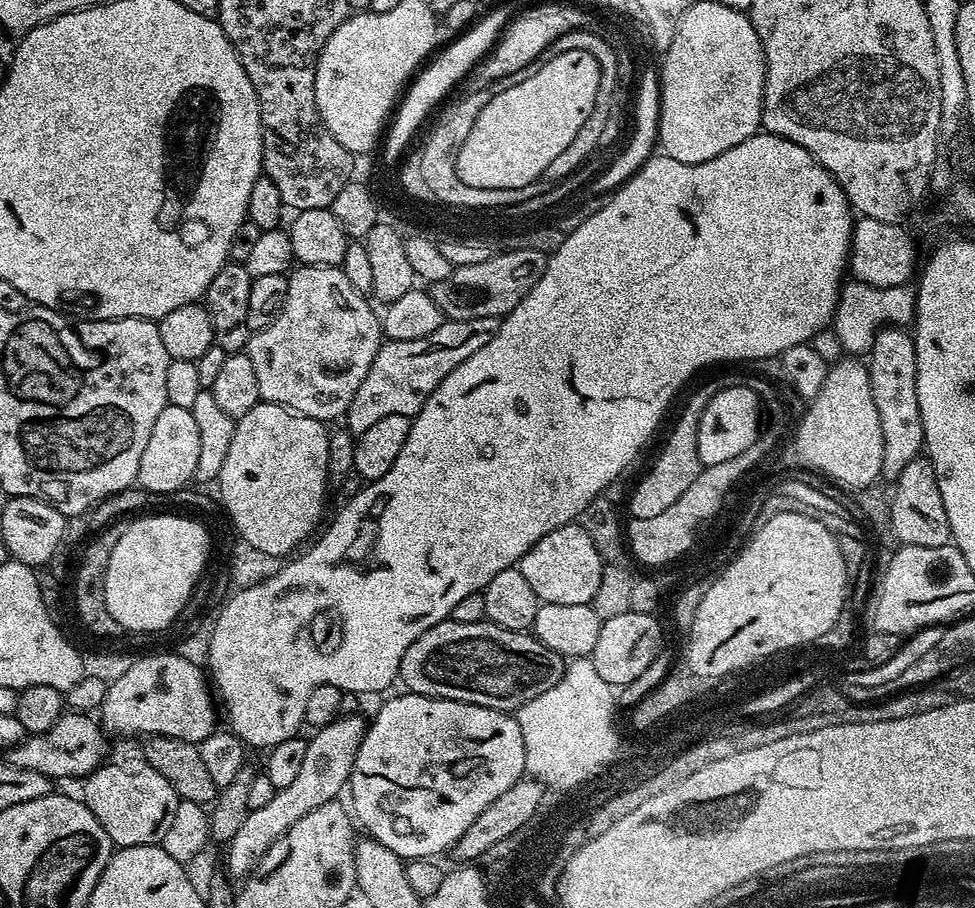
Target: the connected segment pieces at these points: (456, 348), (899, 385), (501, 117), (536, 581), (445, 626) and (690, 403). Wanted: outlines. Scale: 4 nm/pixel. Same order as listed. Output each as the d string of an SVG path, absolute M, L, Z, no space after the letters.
M501 317L494 318L470 318L469 320L445 319L434 334L426 334L426 338L414 338L413 340L385 339L381 343L378 354L374 354L374 362L370 362L370 370L366 378L362 378L362 386L354 393L354 402L350 402L346 413L347 431L353 436L362 435L374 422L386 418L389 414L402 414L406 417L414 417L418 410L438 390L438 382L454 370L470 354L482 350L494 334L498 334L498 326Z
M885 326L876 334L872 351L866 360L868 377L874 390L874 402L878 406L878 418L882 422L883 479L895 481L898 474L914 457L921 455L924 447L922 414L918 410L918 358L913 333L904 326Z
M568 52L568 56L560 56L560 60L552 60L548 68L535 72L536 76L532 76L532 80L524 80L524 84L518 84L510 90L494 94L494 98L490 98L490 102L487 102L482 112L478 114L473 130L462 143L462 148L458 150L456 164L458 178L468 180L470 184L488 184L496 188L501 188L503 184L524 184L524 180L532 180L532 176L536 176L536 172L540 172L540 168L544 168L544 164L548 164L548 160L552 160L552 156L556 156L556 152L560 152L560 148L564 148L564 144L572 140L572 132L576 132L576 128L580 128L580 120L588 116L588 108L592 108L592 96L596 96L596 63L594 60L594 56L584 56L584 52Z
M579 522L558 526L558 530L550 530L550 534L542 537L520 559L518 565L526 582L530 582L530 587L541 602L562 606L591 604L598 590L598 582L602 582L602 570L605 566L594 542L590 542L590 534L586 534Z
M449 618L441 624L435 624L408 644L406 654L402 654L398 680L405 684L404 688L409 693L472 703L474 706L486 706L512 714L517 708L530 702L530 698L546 694L550 686L564 677L565 667L565 657L550 650L550 646L542 646L540 639L528 632L506 630L497 624L488 623L487 619L463 624Z
M716 376L713 380L708 380L688 401L684 404L684 409L680 412L680 417L676 420L676 425L672 428L672 433L668 436L668 441L664 444L664 449L656 456L656 461L652 464L652 469L641 478L636 484L636 489L632 492L632 497L628 500L628 508L631 519L654 518L662 514L662 510L674 506L682 494L686 494L686 486L698 478L702 467L698 458L698 422L702 410L723 388L734 386L738 382L736 376Z

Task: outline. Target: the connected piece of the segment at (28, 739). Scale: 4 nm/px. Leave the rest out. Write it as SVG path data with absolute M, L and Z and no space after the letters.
M65 711L64 715L42 734L25 735L24 741L7 749L6 760L25 770L34 770L59 782L63 776L87 777L89 772L101 767L108 752L108 740L103 727L91 715Z

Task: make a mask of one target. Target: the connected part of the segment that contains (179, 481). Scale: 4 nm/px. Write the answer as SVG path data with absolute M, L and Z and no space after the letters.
M168 403L150 429L146 450L142 450L142 462L138 462L136 484L148 492L178 492L189 487L198 466L198 449L198 425L194 423L192 409Z

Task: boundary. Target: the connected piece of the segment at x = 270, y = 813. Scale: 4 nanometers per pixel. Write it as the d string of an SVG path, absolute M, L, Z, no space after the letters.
M363 715L340 716L330 726L315 729L311 733L306 754L304 755L302 766L298 766L298 774L294 777L294 782L290 786L276 789L274 798L270 798L267 806L257 803L252 812L245 815L242 826L238 829L238 834L228 841L226 851L228 851L228 869L229 877L244 878L255 869L256 863L266 854L266 850L298 818L306 818L310 810L318 810L318 806L337 799L341 794L340 791L349 787L352 779L352 771L355 766L355 758L358 756L359 747L366 727L366 720Z

